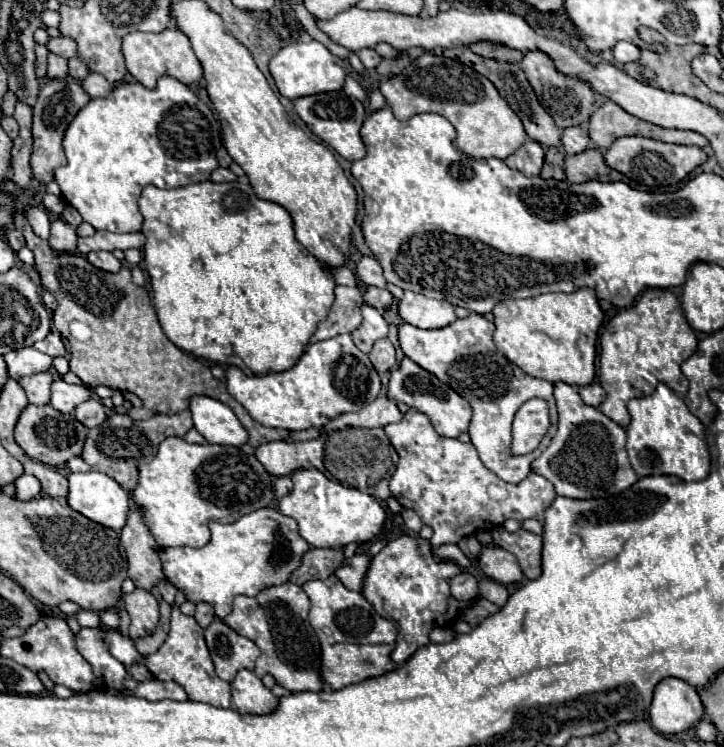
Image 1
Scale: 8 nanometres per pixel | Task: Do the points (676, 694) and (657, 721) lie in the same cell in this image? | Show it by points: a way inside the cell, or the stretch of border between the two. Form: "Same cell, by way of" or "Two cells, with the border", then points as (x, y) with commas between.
Same cell, by way of (659, 721)

